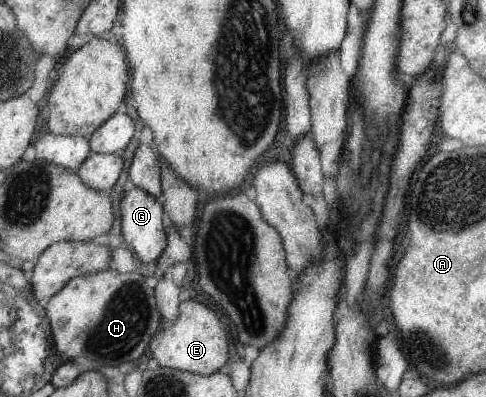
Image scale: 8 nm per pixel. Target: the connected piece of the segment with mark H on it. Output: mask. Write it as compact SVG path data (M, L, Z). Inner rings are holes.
M106 269L76 277L46 304L57 353L68 361L85 356L98 366L106 367L140 358L160 326L157 300L154 289L146 286L140 272L121 273ZM146 318L152 318L152 326L148 326Z

